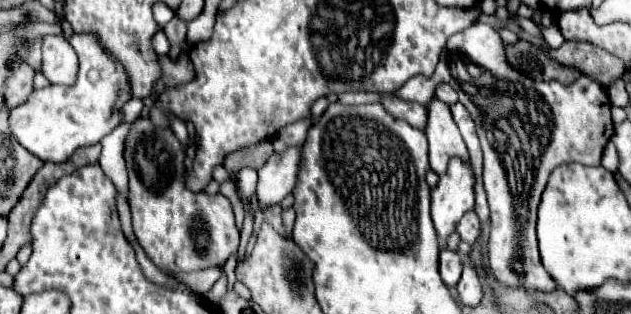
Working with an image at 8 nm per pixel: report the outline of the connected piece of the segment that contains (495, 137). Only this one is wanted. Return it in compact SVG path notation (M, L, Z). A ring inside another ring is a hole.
M483 22L451 36L431 78L415 76L391 96L427 106L433 96L431 90L439 82L447 82L457 90L459 102L469 110L481 140L483 182L491 208L491 236L487 242L491 274L503 284L521 286L523 282L529 290L553 290L555 282L543 268L537 248L537 206L557 166L567 162L597 166L601 162L603 148L615 132L607 94L589 76L579 76L567 86L535 82L507 64L501 36ZM533 126L537 134L533 134ZM515 262L523 266L521 274L513 270Z

